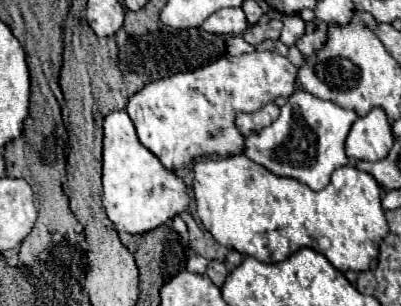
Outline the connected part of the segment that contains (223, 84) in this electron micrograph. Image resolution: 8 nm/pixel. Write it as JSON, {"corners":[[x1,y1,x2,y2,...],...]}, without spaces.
{"corners":[[251,52,241,56,223,56,217,62,211,62,193,72,181,72,157,82,149,82,137,94,129,98,127,112,137,128,141,144,151,150,161,164,175,172,183,166,189,166,193,160,203,156,233,156,245,150,245,136,235,126,235,116,239,112,257,112,265,104,273,102,279,96,291,96,297,88,297,68,277,52]]}

